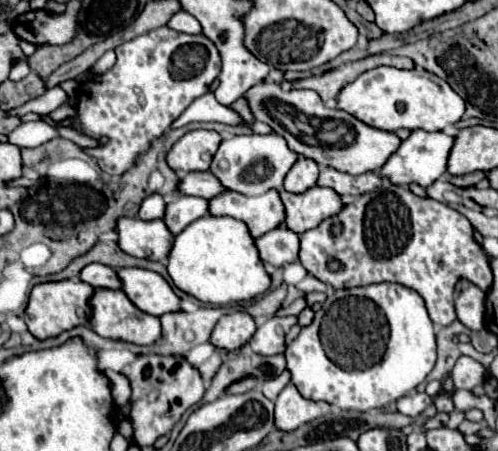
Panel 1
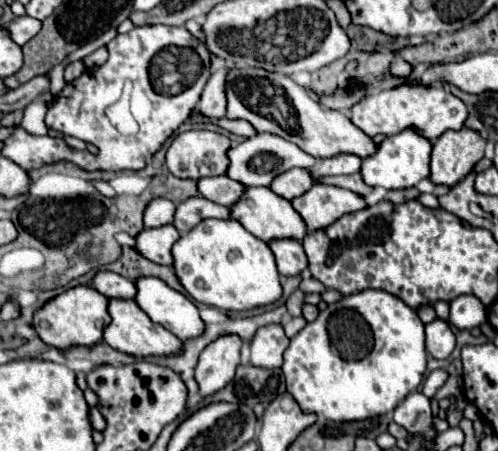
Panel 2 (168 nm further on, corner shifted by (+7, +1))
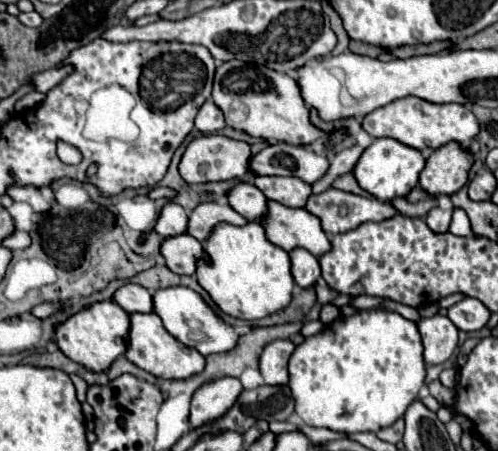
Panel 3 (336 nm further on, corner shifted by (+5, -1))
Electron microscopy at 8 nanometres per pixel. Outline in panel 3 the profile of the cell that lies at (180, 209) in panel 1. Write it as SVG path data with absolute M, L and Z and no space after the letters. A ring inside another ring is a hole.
M202 202L194 208L190 214L190 224L188 224L188 234L194 236L200 242L206 242L212 230L220 224L234 224L234 226L244 226L248 220L244 216L238 216L230 204L218 204L218 202Z

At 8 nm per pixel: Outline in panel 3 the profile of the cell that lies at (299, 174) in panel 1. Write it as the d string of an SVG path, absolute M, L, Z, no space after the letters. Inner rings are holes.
M256 176L254 186L260 188L268 200L276 200L290 208L304 208L308 196L312 194L310 184L294 176Z

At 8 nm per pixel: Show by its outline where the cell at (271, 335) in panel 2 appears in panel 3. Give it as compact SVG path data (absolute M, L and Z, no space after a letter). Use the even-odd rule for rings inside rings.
M274 340L264 348L260 356L260 374L266 384L288 384L288 358L292 356L292 352L294 344L290 340Z

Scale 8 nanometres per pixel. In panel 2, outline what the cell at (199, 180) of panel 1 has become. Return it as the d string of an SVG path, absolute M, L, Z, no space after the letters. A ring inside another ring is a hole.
M216 176L216 178L200 178L198 182L198 192L222 206L232 206L234 202L240 200L244 186L236 180L230 180L228 176Z

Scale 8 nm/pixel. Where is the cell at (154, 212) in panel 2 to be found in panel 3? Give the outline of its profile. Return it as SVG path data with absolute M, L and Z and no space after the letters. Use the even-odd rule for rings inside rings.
M168 202L168 204L162 208L154 230L156 230L162 238L170 238L170 236L186 234L186 224L188 224L188 214L186 214L186 210L184 210L182 206L178 206L176 202Z

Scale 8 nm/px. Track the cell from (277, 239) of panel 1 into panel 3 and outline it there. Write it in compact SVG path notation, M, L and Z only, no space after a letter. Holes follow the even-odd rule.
M294 248L290 252L290 260L292 260L292 276L294 276L296 284L300 288L314 286L322 274L318 258L312 256L310 252L306 252L304 248Z

